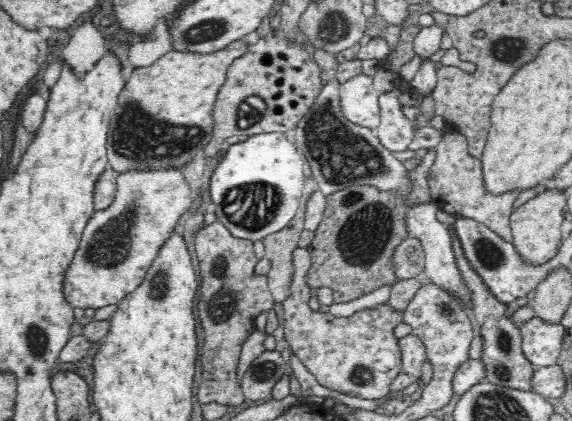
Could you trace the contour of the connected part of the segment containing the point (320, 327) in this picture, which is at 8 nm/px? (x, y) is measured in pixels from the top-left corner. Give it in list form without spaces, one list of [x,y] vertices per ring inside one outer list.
[[[297,247],[293,254],[293,284],[291,296],[283,302],[284,308],[284,334],[292,352],[301,361],[301,364],[315,376],[321,385],[331,389],[356,396],[359,398],[381,398],[389,394],[391,383],[402,372],[401,347],[399,339],[395,338],[397,324],[403,322],[405,309],[397,310],[387,302],[379,303],[374,307],[365,307],[355,311],[351,316],[338,317],[330,312],[321,313],[309,307],[308,298],[310,289],[307,284],[307,274],[311,268],[311,254],[308,248]]]

